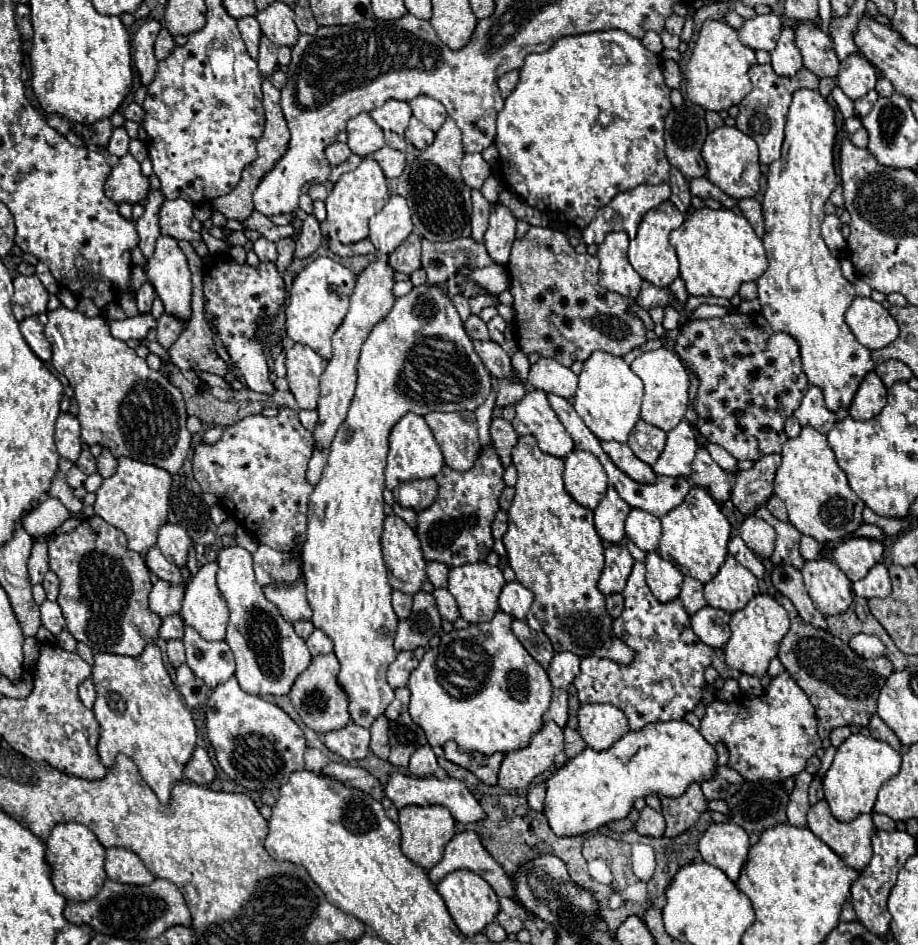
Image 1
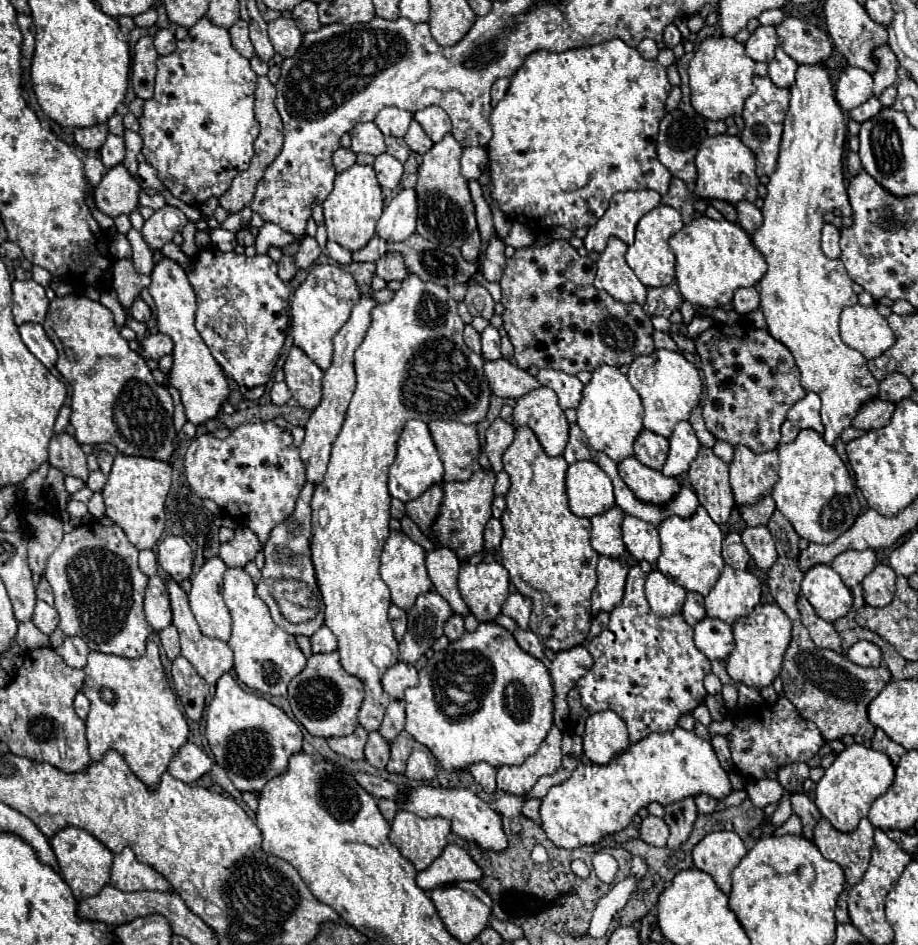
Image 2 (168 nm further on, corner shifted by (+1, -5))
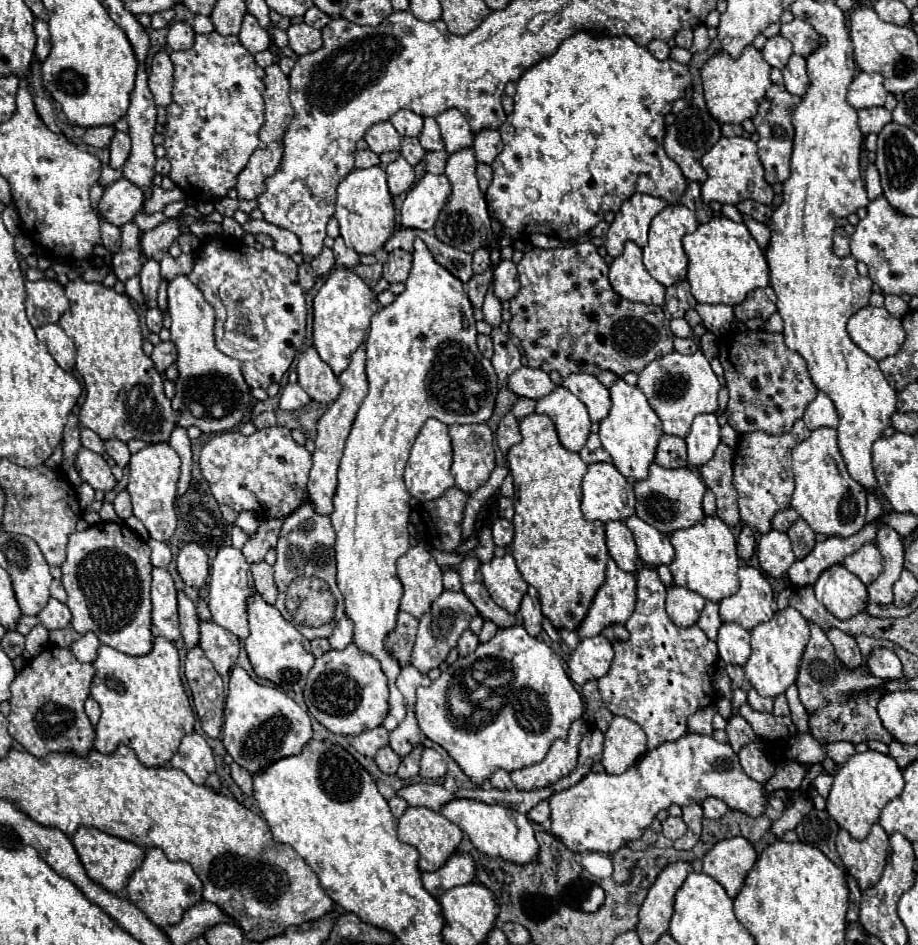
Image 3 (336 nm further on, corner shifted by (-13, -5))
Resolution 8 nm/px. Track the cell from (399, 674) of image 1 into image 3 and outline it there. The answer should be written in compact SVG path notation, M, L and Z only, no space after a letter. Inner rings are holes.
M407 665L407 667L401 669L395 685L403 693L405 701L409 703L409 707L413 707L415 705L415 691L417 691L417 687L421 687L421 685L427 687L427 685L431 685L431 681L429 681L429 677L425 673L419 673L413 665Z

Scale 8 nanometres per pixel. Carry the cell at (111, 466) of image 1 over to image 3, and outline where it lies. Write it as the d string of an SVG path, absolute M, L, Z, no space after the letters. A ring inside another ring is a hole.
M107 439L107 441L105 441L105 451L107 451L107 455L109 455L111 459L115 459L115 463L117 463L119 467L125 467L125 465L129 463L131 453L129 453L129 449L127 449L127 443L123 443L123 441L119 441L119 439Z

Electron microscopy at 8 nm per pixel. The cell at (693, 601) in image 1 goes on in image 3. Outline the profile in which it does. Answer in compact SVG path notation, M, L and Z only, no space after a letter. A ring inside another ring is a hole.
M707 601L705 603L705 609L701 613L701 619L697 621L697 625L705 631L705 635L709 639L717 639L717 631L721 627L721 619L719 619L719 605L713 603L713 601Z

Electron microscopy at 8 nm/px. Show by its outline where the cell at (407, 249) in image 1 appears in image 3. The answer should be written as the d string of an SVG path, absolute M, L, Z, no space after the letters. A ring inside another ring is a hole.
M391 251L389 261L383 265L383 279L389 283L407 281L407 273L411 269L411 253L407 251Z

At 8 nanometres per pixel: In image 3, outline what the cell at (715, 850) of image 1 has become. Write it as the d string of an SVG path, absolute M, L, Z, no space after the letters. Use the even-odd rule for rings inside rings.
M731 837L719 841L709 853L703 857L703 873L713 877L723 885L727 895L733 899L757 861L757 853L753 845L743 837Z

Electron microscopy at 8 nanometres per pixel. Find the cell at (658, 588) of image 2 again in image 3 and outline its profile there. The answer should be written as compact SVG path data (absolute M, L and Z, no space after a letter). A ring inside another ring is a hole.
M671 585L667 589L667 615L671 617L671 621L677 627L691 627L697 623L703 607L705 607L705 599L695 593L689 591L687 587L679 587L679 585Z

